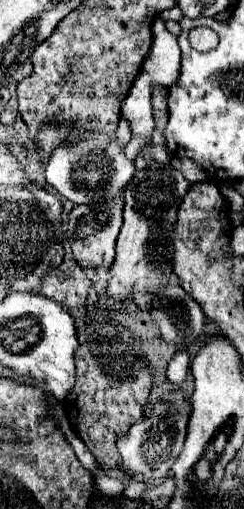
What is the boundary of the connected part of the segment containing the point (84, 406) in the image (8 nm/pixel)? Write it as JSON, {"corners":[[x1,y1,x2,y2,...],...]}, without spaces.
{"corners":[[89,320,85,336,79,336,79,340,89,352,75,354,77,382,63,400,63,406,73,432,85,442,95,460,105,468,115,468,119,466,115,440,127,430,127,426,143,418,143,406,147,404,153,384,151,368,129,352,133,336,123,326,113,326,107,320]]}

